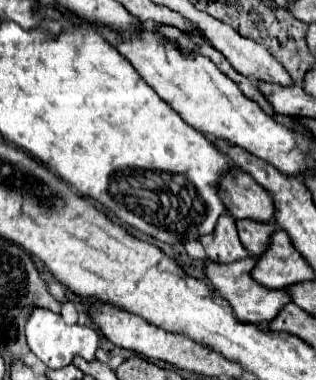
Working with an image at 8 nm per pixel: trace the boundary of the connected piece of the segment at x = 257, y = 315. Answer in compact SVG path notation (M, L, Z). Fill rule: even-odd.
M246 256L246 258L230 262L230 264L218 264L210 258L204 258L202 264L204 264L204 272L206 272L210 284L214 286L214 290L232 306L236 318L242 322L252 322L252 324L268 322L270 318L274 318L274 314L278 314L278 310L286 302L290 302L286 290L270 290L252 280L250 270L254 268L254 256Z

